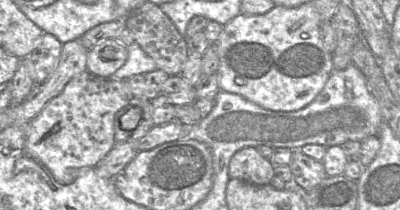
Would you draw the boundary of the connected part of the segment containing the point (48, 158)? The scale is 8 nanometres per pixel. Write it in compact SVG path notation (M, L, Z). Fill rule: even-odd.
M83 72L71 79L62 92L50 100L42 111L25 125L26 144L24 151L40 162L58 183L74 182L90 168L95 168L115 146L114 118L129 102L126 80L100 78Z

